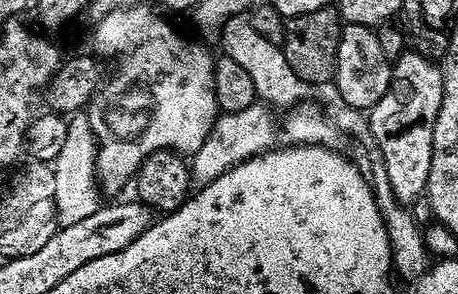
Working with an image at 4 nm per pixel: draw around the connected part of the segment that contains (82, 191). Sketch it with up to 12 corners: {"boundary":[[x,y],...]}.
{"boundary":[[87,112],[67,118],[51,162],[60,225],[102,204]]}

